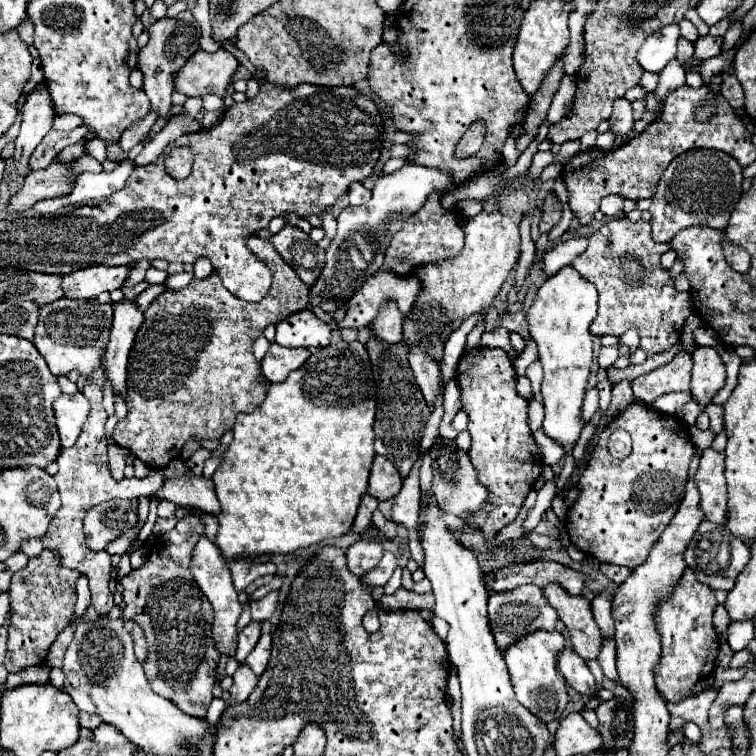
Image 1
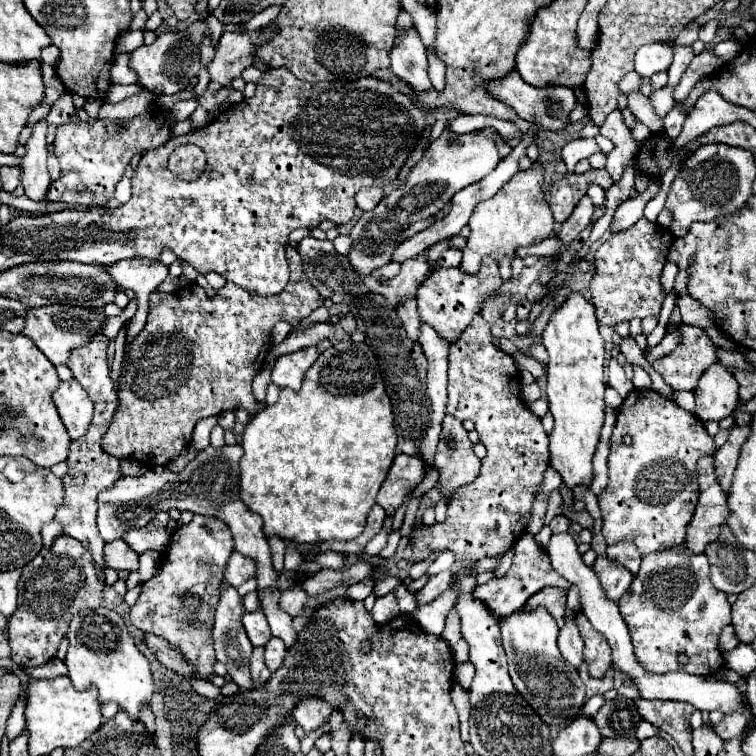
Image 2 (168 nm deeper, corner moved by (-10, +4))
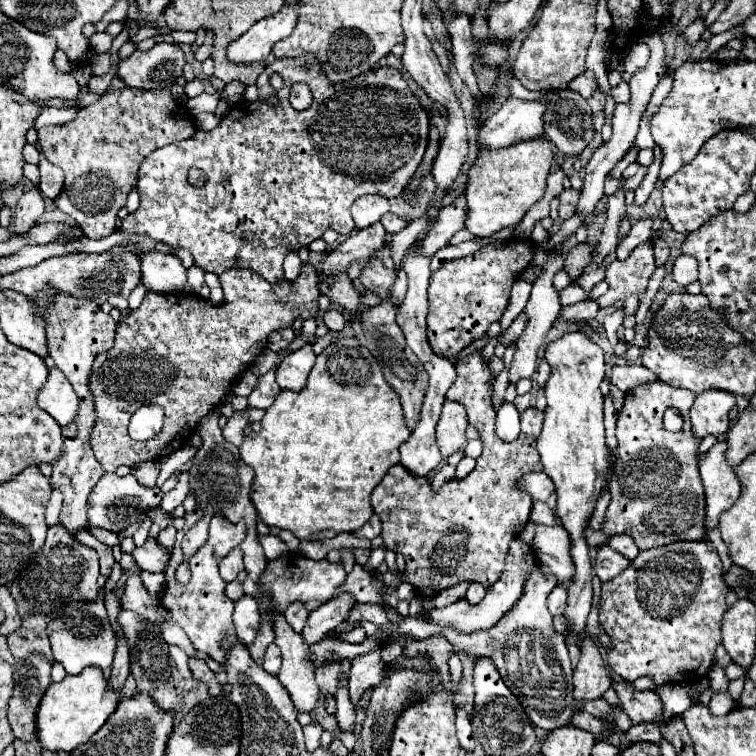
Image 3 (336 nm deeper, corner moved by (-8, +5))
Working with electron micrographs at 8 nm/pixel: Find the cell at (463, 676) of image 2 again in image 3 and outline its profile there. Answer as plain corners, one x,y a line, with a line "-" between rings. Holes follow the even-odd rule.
460,707
456,709
456,735
464,751
472,752
476,745
476,739
472,733
472,725
468,719
468,713

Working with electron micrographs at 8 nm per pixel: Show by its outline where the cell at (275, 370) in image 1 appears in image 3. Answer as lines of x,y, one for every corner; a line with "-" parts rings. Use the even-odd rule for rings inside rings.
308,343
280,361
280,365
276,367
276,383
280,385
280,389
300,391
306,385
308,373
314,367
314,363
316,363
316,353

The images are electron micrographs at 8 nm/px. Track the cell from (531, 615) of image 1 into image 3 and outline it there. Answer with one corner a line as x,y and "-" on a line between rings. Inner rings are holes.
556,585
550,591
550,595
548,595
548,609
550,609
550,613
554,617
558,617
558,615
562,615
564,605
566,605
566,589
560,587
560,585

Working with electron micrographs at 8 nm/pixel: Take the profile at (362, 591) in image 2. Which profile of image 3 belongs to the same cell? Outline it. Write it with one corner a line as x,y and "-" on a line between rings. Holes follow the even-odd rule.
340,593
340,595
332,597
330,601
326,601
324,605
320,605
316,611
310,613
308,625
302,631
306,643
310,643
310,645
318,643
324,637
324,633
328,633
328,631
336,629
340,623
344,623
354,607
356,607
356,599
352,593

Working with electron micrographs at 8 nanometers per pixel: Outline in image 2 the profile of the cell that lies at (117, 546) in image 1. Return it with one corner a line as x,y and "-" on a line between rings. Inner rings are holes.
112,540
104,544
104,556
108,558
108,568
114,570
128,570
136,572
138,570
138,554
132,552
124,540

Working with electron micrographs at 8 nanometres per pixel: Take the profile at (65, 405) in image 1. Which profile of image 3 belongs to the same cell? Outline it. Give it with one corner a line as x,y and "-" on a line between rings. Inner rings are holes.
50,369
48,383
38,393
38,405
46,413
50,413
62,427
70,425
78,417
78,395
60,369

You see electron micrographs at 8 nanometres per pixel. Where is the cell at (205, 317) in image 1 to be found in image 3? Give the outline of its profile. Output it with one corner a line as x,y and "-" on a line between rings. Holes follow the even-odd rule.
310,263
302,265
302,271
296,281
278,281
276,285
268,283
258,273
246,269
230,269
224,275
220,275
224,299
222,303
214,303
210,299
202,299
194,293
156,293
148,291
140,309
128,311
122,321
116,327
116,341
114,347
106,353
100,353
92,367
92,393
96,403
96,415
98,421
94,425
94,433
90,437
92,451
100,465
114,473
120,465
134,467
142,461
160,461
160,457
168,457
170,453
182,449
190,435
196,431
196,425
202,417
206,417
210,411
218,409
226,393
234,387
236,379
248,371
256,357
264,353
268,345
268,335
278,329
292,327
296,319
310,319
318,315
318,273
-
148,403
156,403
164,409
166,419
162,431
146,441
146,443
134,443
128,437
128,423
132,413

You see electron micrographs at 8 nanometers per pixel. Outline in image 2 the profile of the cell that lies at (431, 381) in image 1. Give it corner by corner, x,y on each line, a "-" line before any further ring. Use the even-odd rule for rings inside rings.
416,298
404,300
404,306
402,308
396,308
396,312
398,312
398,318
404,322
404,328
406,328
406,334
410,336
410,340
416,342
418,324
420,324
418,310
416,310

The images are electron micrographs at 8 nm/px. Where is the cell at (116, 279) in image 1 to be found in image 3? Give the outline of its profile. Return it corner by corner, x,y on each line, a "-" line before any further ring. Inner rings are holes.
140,253
140,269
142,269
142,285
158,291
158,293
174,293
182,291
186,283
186,269
180,259
172,253

